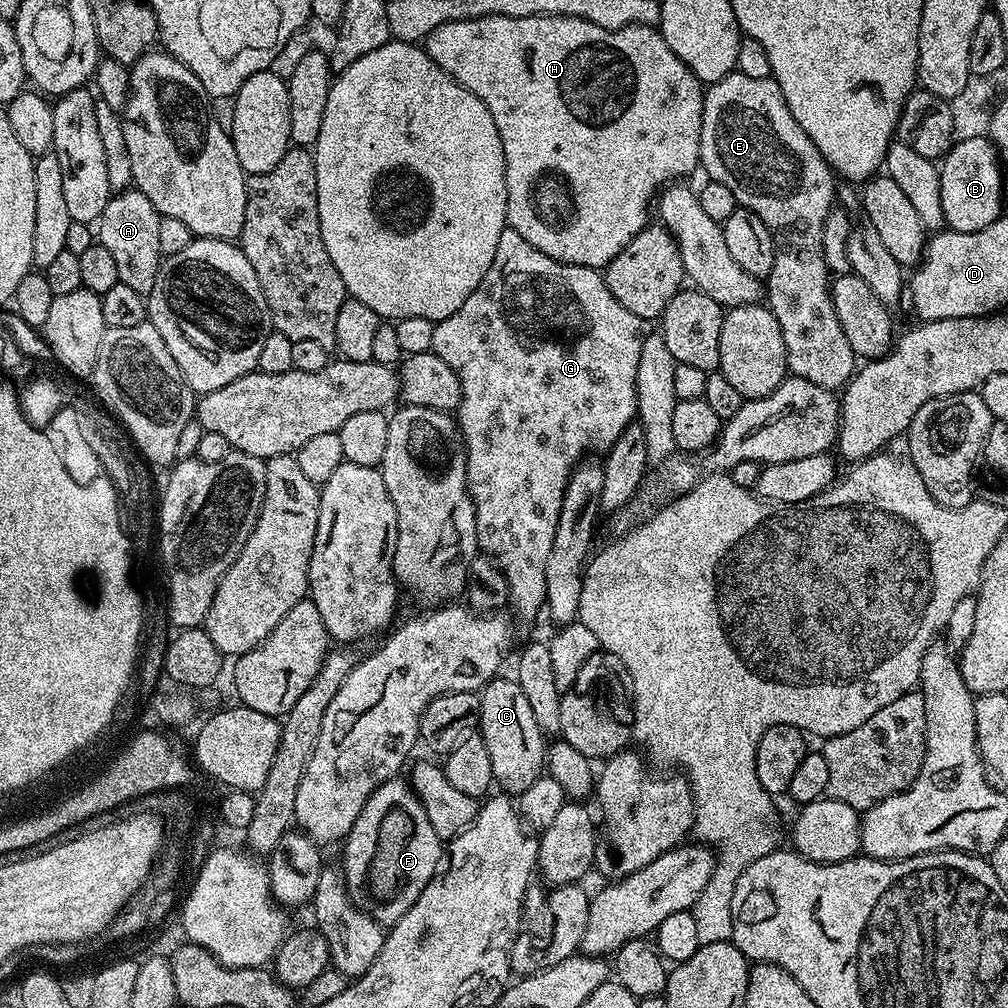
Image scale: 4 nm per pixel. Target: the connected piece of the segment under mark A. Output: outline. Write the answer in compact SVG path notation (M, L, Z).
M135 190L117 192L109 199L106 210L102 210L98 221L98 242L110 250L118 265L118 278L121 284L130 286L138 295L147 298L154 290L154 278L158 278L161 255L158 250L158 222L161 215L154 202L146 194Z

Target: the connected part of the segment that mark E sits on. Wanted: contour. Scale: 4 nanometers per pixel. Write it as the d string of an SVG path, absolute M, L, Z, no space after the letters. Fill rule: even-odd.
M731 72L726 78L722 78L717 84L707 85L704 94L704 109L702 110L702 134L700 135L700 164L702 168L708 171L706 174L708 180L717 180L722 182L722 186L727 186L734 194L737 205L741 208L748 208L772 232L772 241L776 247L776 257L774 266L766 278L766 304L772 309L774 318L778 318L778 326L782 330L782 342L786 342L786 358L788 359L788 371L791 375L798 378L806 378L806 382L814 382L814 386L840 390L852 379L858 368L858 358L852 353L850 342L846 342L846 334L842 334L842 322L838 322L838 314L834 314L834 302L832 301L832 289L830 287L830 273L828 263L822 252L822 230L828 217L829 210L834 207L834 201L838 196L838 184L834 179L834 173L828 164L822 158L820 151L810 142L810 138L794 122L790 114L790 106L786 106L786 98L782 98L782 90L778 82L771 78L746 78L746 74L741 72Z

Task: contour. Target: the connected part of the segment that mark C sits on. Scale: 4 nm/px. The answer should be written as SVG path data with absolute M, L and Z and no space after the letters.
M494 679L484 685L479 697L478 731L490 754L493 781L499 787L501 784L505 793L522 793L526 786L530 786L530 782L534 782L545 771L546 737L540 731L538 722L534 722L534 713L526 702L526 694L522 694L522 686L518 686L515 679Z

